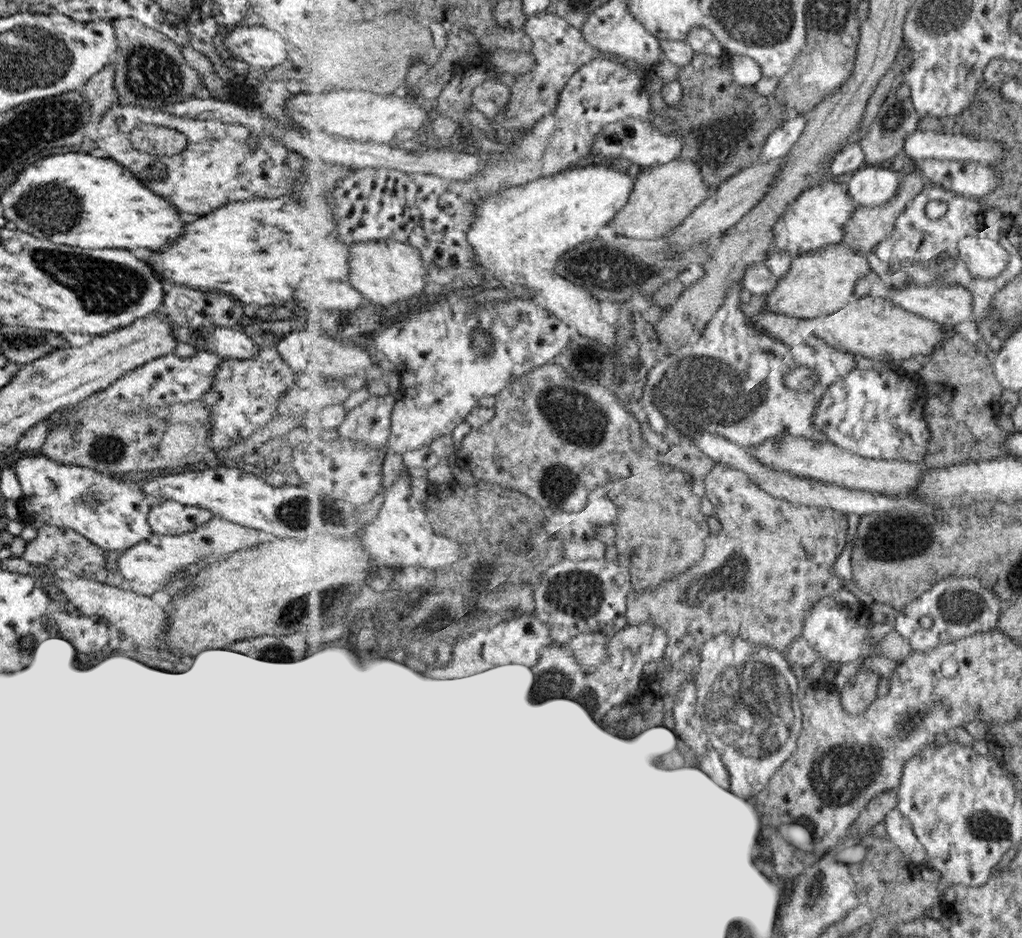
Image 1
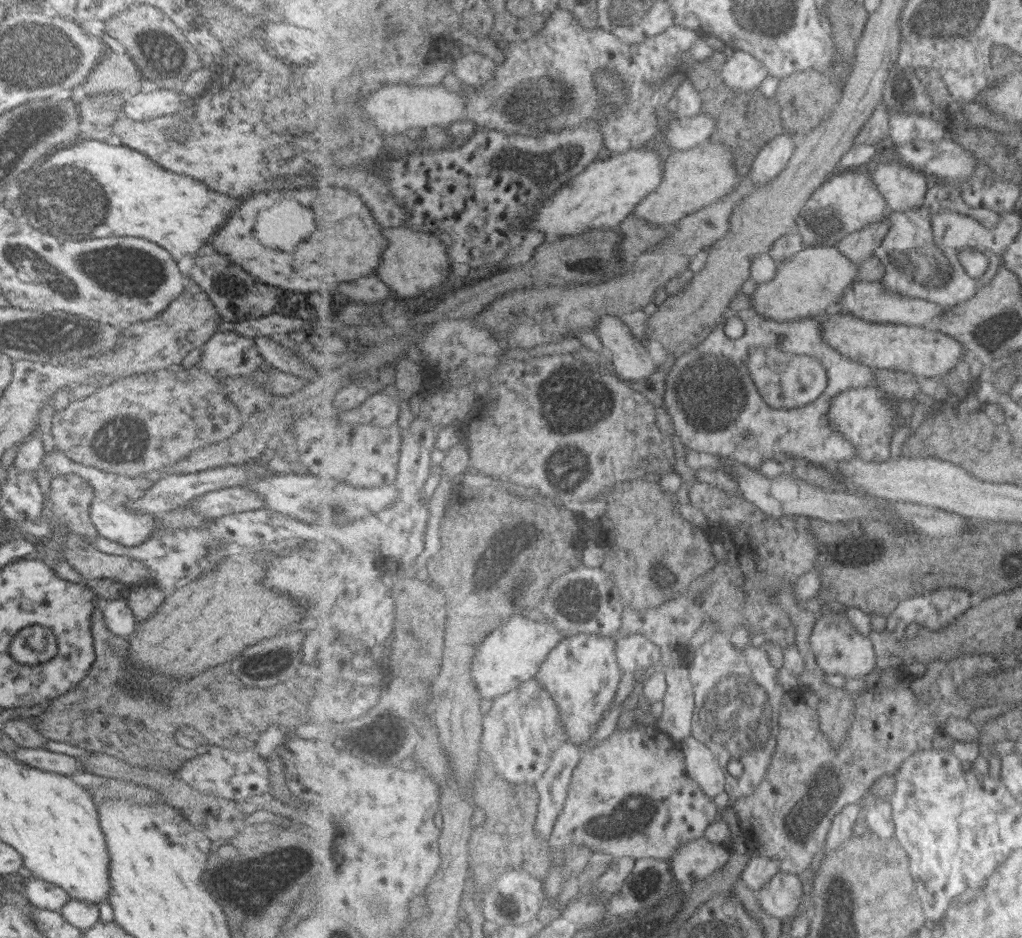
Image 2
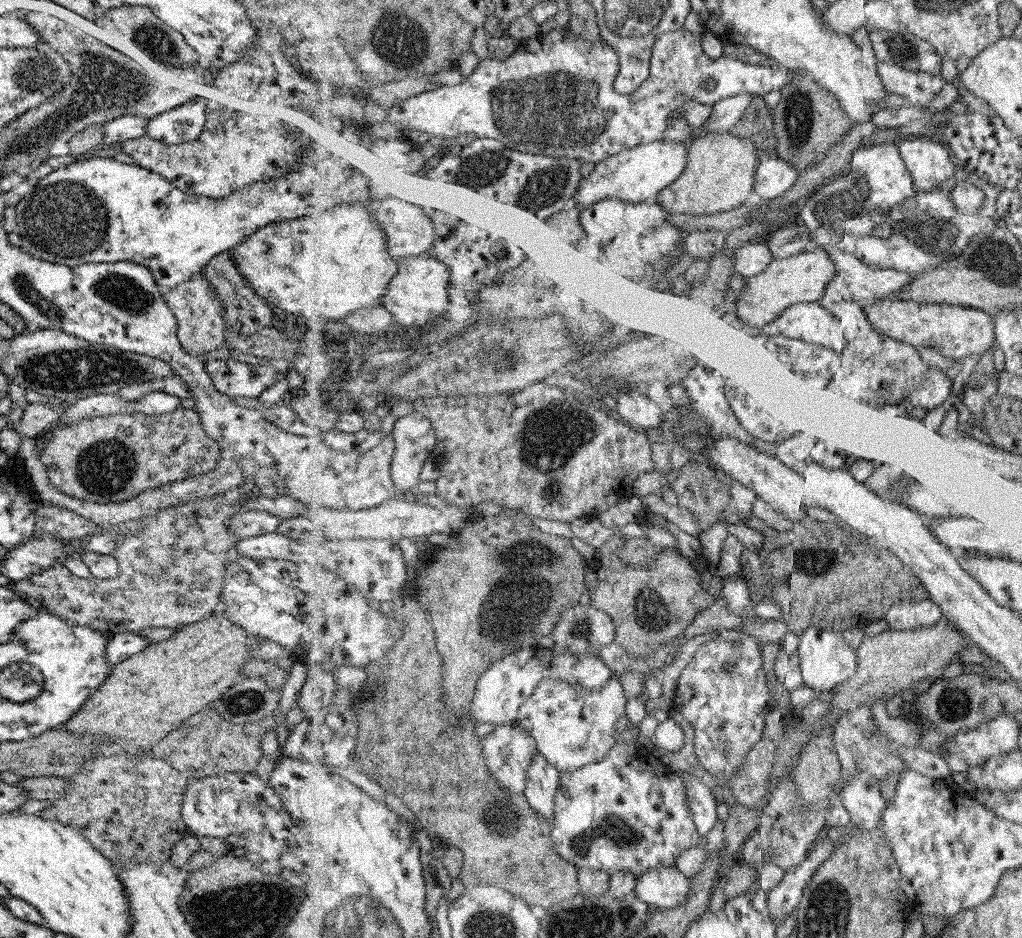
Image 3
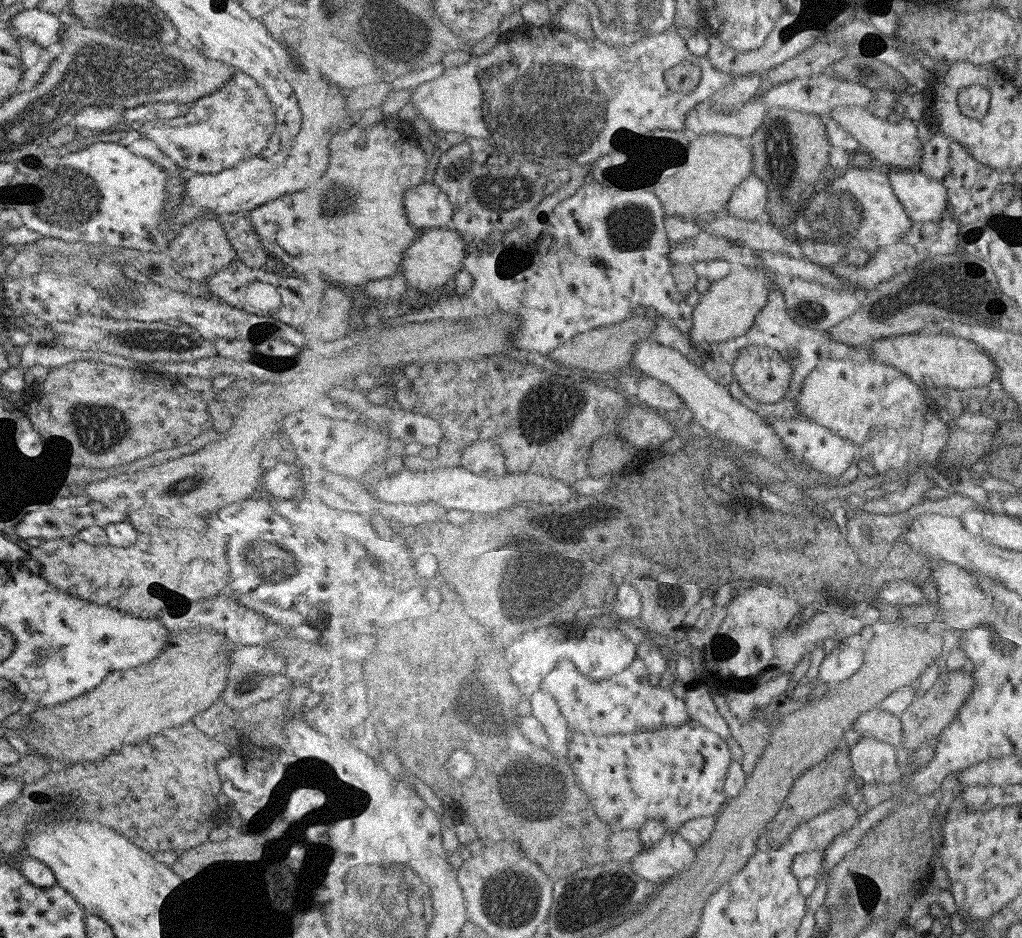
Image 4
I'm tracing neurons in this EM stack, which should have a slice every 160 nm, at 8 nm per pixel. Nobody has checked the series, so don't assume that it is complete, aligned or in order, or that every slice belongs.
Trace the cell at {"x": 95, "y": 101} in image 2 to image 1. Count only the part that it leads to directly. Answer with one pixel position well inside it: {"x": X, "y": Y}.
{"x": 99, "y": 91}

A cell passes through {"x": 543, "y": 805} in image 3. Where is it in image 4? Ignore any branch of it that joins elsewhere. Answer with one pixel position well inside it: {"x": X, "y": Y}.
{"x": 546, "y": 709}

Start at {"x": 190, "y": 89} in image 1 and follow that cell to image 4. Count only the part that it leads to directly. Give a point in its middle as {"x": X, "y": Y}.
{"x": 119, "y": 8}

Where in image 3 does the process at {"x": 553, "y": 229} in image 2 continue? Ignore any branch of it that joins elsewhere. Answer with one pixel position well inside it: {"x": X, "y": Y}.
{"x": 640, "y": 175}

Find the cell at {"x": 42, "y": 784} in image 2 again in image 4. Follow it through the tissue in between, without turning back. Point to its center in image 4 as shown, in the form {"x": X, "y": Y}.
{"x": 141, "y": 900}

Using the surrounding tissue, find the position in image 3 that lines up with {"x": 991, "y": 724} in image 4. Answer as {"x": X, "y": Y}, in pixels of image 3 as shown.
{"x": 969, "y": 735}

